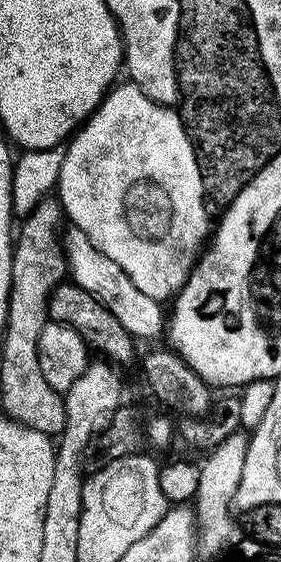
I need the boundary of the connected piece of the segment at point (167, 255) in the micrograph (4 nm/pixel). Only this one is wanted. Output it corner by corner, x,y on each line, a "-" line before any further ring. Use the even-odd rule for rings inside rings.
121,83
112,86
91,118
66,144
57,198
64,216
89,237
93,246
105,253
109,261
117,261
141,293
161,303
180,290
204,250
209,235
209,207
203,194
195,149
180,130
179,111
153,101
136,83

